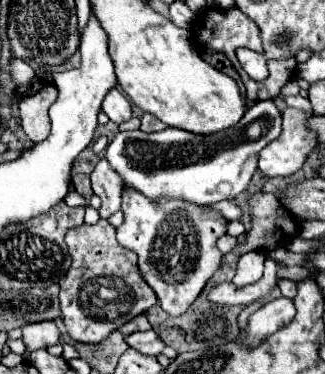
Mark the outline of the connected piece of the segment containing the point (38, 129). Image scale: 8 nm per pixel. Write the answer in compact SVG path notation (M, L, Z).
M43 84L43 88L27 98L21 100L21 126L23 132L33 140L45 140L49 134L49 106L57 100L57 88L55 84Z

